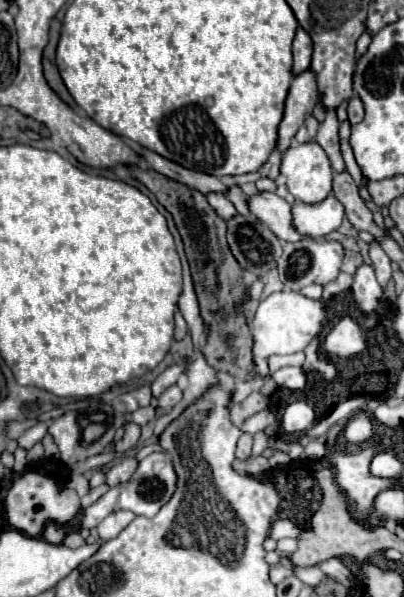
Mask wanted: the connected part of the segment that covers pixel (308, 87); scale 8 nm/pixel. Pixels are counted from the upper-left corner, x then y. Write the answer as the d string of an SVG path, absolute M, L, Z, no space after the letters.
M305 71L305 73L293 77L289 95L285 101L285 113L279 123L277 151L283 153L289 149L291 139L295 137L295 133L301 127L301 123L305 121L305 117L311 115L317 101L319 101L319 95L317 95L317 87L315 87L315 75L311 71Z

